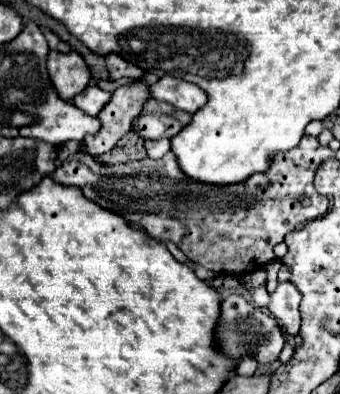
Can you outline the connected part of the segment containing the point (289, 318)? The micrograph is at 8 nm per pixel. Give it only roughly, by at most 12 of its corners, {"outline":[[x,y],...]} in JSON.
{"outline":[[290,280],[270,294],[268,310],[288,334],[300,330],[300,292]]}

